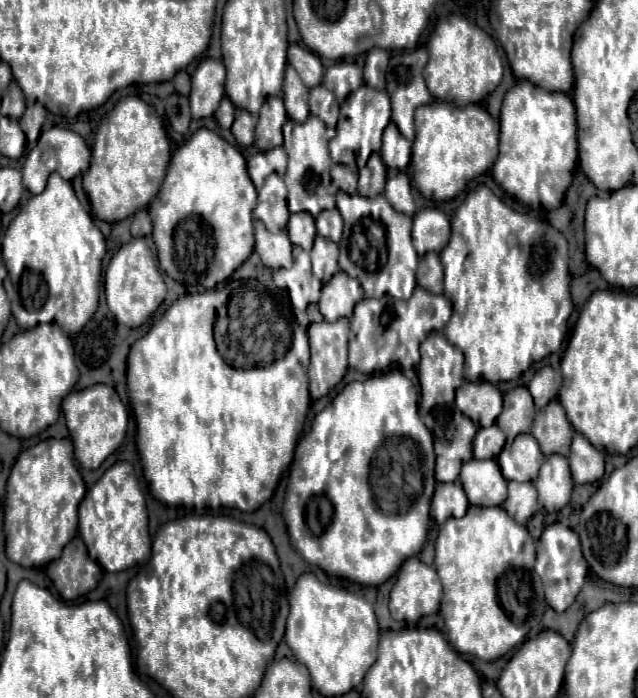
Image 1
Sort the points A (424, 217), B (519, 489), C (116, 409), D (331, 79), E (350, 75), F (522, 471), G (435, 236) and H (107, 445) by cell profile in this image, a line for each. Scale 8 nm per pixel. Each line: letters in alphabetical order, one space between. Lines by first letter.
A G
B
C H
D E
F

